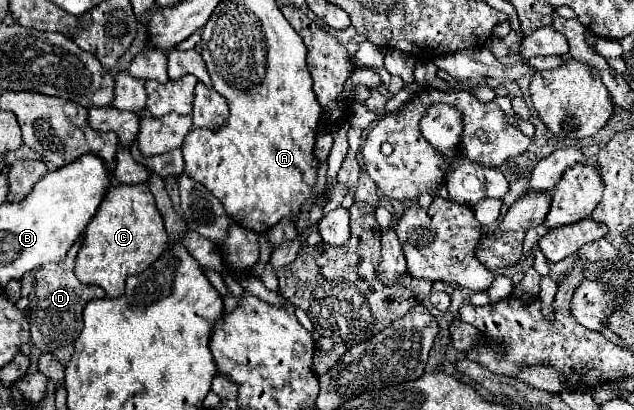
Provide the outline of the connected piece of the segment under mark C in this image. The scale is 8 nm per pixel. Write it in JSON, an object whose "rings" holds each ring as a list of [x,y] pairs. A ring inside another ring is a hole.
{"rings":[[[112,184],[102,204],[98,206],[98,212],[94,214],[94,218],[86,228],[84,242],[76,260],[76,276],[84,284],[100,286],[110,298],[118,298],[124,292],[126,278],[134,274],[132,270],[146,270],[154,260],[158,260],[158,256],[166,252],[166,248],[168,248],[168,236],[150,188],[146,184]]]}

